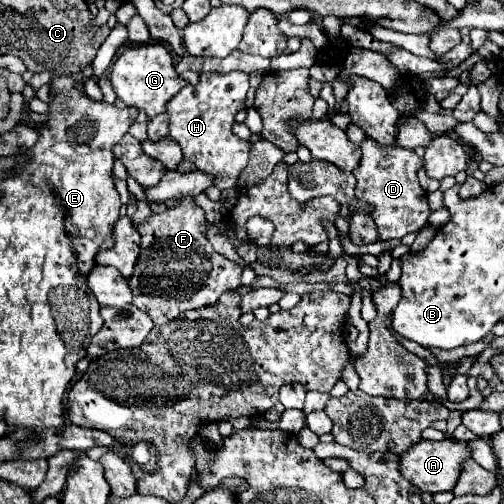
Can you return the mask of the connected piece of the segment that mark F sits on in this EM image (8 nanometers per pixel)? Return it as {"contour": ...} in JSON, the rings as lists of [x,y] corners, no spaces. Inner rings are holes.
{"contour":[[[191,196],[183,198],[177,208],[165,210],[161,214],[151,214],[145,222],[137,224],[135,228],[141,234],[141,256],[137,258],[133,276],[129,278],[129,288],[133,292],[133,304],[143,312],[147,312],[149,318],[155,322],[155,326],[171,322],[181,312],[215,304],[223,292],[235,290],[239,286],[241,268],[213,250],[213,246],[205,236],[209,222],[203,210],[191,200]]]}

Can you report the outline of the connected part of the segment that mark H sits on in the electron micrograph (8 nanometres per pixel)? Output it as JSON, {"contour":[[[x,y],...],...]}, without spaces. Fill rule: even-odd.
{"contour":[[[227,72],[227,74],[201,74],[201,82],[197,86],[187,84],[177,96],[169,100],[167,114],[169,114],[169,136],[177,140],[183,150],[183,160],[193,162],[197,170],[213,176],[213,186],[219,190],[227,190],[229,186],[237,186],[241,170],[245,170],[249,160],[249,150],[253,146],[251,140],[241,140],[233,134],[235,114],[245,108],[245,96],[249,90],[249,76],[245,72]]]}

